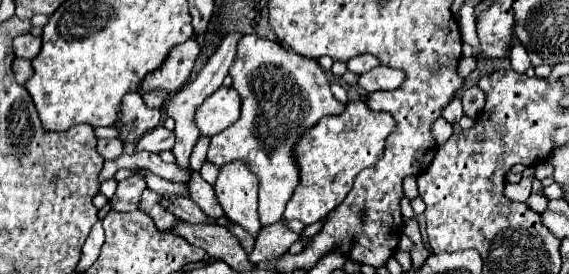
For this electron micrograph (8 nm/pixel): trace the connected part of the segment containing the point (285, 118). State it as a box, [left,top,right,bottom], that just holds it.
[206,35,344,227]

